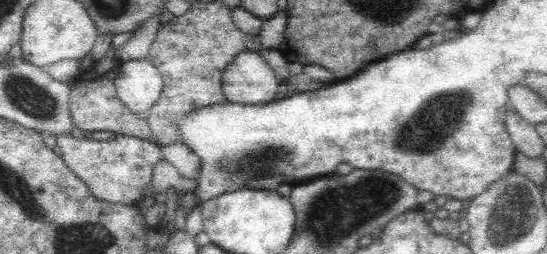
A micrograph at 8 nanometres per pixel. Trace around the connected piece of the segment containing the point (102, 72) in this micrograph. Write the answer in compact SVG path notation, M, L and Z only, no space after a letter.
M101 58L82 71L70 90L69 109L76 128L84 132L116 132L124 136L138 137L153 143L159 150L162 146L152 135L146 117L138 117L120 101L115 90L115 79L122 61L118 58Z

